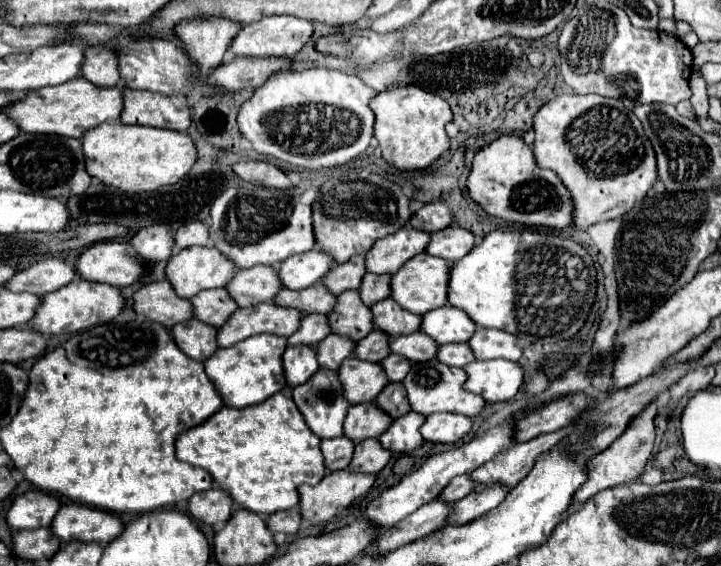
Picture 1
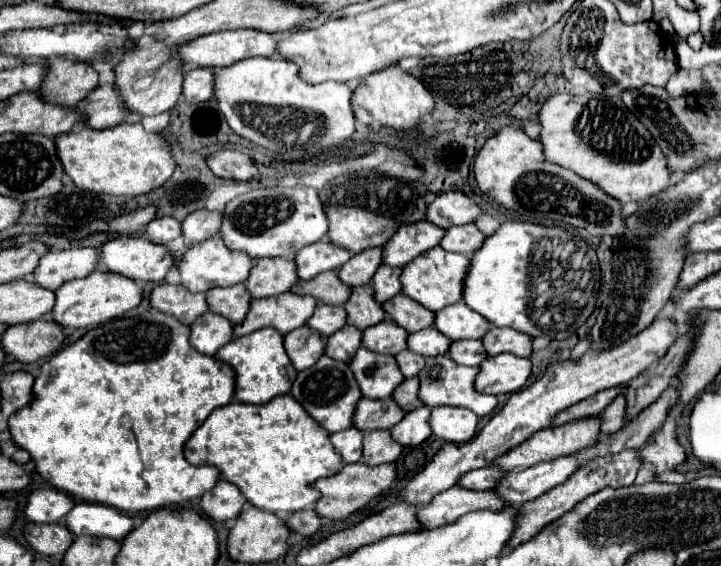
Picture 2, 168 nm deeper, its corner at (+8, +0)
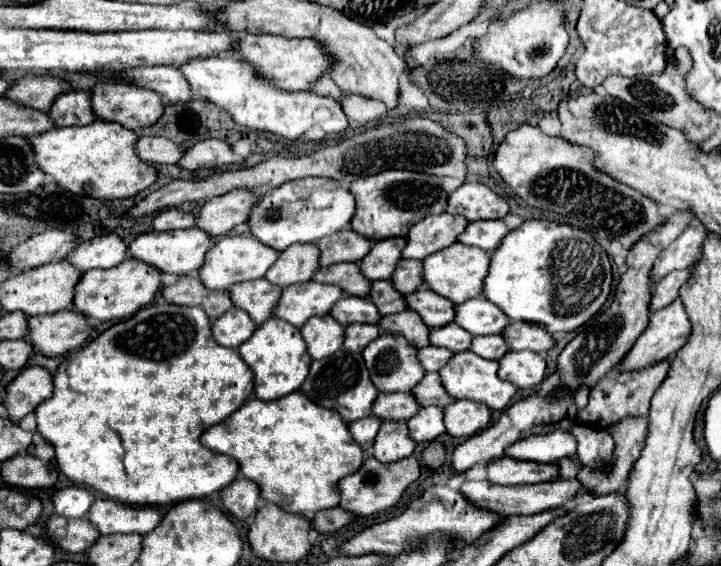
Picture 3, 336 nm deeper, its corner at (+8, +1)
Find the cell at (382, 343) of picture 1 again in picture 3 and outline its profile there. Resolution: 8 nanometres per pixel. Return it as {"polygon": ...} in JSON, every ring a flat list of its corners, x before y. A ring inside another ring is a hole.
{"polygon":[[406,310,406,312,394,314,394,316,384,316,380,326,382,326,384,332,402,334,416,348,430,346,430,338,428,338,430,336,430,328,422,322,418,312,414,312,414,310]]}

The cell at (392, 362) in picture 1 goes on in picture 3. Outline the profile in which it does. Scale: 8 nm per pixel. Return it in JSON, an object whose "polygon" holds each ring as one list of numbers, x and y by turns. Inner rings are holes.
{"polygon":[[426,346,418,350,418,360,426,372,442,370,446,362,450,360,450,356,454,356,454,352,450,352,448,348,438,348,438,346]]}

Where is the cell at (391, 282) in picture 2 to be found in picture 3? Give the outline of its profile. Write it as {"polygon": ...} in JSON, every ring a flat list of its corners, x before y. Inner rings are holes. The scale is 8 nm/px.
{"polygon":[[400,260,394,274,392,282,398,292,404,296,414,292,418,286,422,286,422,262,418,260]]}

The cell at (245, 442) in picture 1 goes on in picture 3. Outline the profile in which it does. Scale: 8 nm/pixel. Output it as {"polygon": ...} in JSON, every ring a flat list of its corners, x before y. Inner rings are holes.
{"polygon":[[298,390,270,402,250,398,242,408,238,408,224,422,210,426,202,434,200,442,214,452,234,456,240,464,240,472,246,478,258,482,264,500,274,502,282,510,294,512,294,514,304,514,304,512,316,514,320,510,338,506,340,504,338,482,344,476,356,472,364,464,364,450,356,440,352,440,346,420,342,420,338,412,314,404,306,394]]}

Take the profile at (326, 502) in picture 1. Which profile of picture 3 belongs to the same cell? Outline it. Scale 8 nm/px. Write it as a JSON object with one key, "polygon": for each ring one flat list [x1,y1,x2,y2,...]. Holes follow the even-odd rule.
{"polygon":[[408,456,406,460,398,460,394,464,382,464,376,458,368,458,358,472,354,472,342,480,340,508,354,512,354,514,364,514,364,516,386,510,386,508,394,506,402,498,404,490,418,478,420,478,420,462,414,456]]}

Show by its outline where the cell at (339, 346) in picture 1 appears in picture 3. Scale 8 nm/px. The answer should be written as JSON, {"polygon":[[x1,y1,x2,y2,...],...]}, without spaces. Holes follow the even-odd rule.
{"polygon":[[350,324,346,326,344,348,350,352,362,352,366,344,380,336,380,328,376,324]]}

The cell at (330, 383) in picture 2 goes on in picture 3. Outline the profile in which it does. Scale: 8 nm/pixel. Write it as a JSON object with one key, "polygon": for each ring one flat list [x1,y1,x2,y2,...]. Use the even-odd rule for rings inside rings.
{"polygon":[[338,350,336,354,314,360,310,366,310,374,306,382,300,388,310,400,324,408,336,410,346,422,360,420,364,416,372,414,372,402,378,398,378,390,374,388,368,368,364,366,362,354,360,352,348,352,348,350]]}

